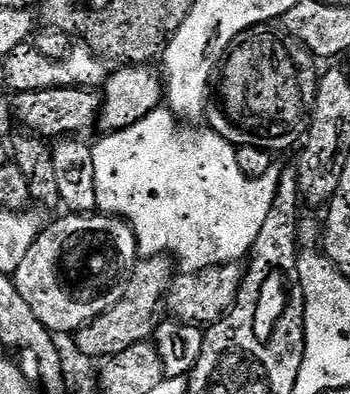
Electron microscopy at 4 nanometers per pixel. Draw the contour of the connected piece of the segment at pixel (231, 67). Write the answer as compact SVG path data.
M258 25L250 31L244 31L229 48L219 67L215 98L207 115L208 118L213 118L211 130L219 133L219 137L223 137L234 147L257 146L262 151L277 153L288 147L296 148L309 133L311 96L315 91L315 59L298 39L284 30L272 31L271 28L269 25Z

